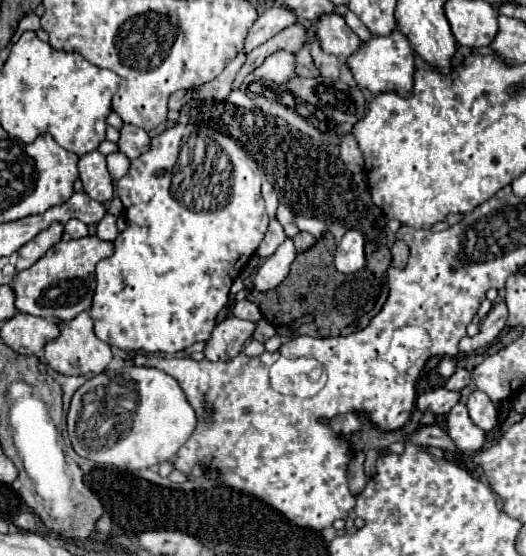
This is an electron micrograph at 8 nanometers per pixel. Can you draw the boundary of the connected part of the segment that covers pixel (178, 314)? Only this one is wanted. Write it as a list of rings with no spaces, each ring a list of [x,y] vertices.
[[[176,124],[152,138],[146,154],[132,160],[124,178],[116,182],[124,202],[128,228],[114,240],[114,254],[96,266],[96,294],[90,316],[96,336],[124,352],[176,354],[196,342],[206,342],[216,316],[228,304],[228,290],[250,256],[254,256],[268,228],[268,214],[260,194],[264,172],[234,140],[194,124]]]

